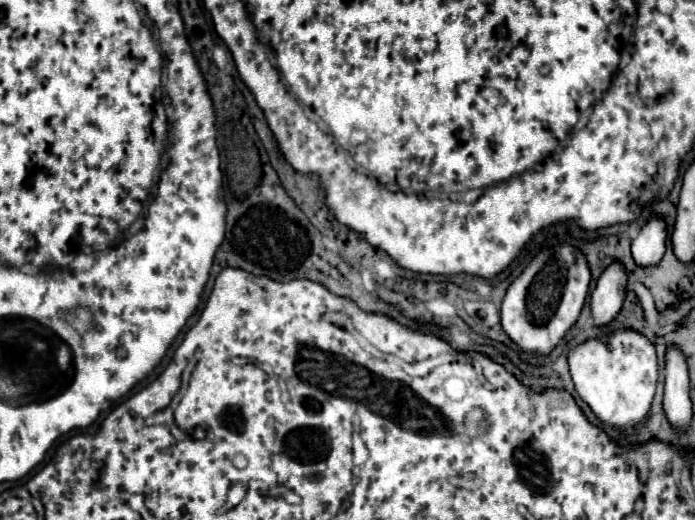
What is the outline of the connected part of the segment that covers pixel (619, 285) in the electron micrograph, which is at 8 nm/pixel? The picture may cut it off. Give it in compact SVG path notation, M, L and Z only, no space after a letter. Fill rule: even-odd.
M614 260L602 272L596 284L596 290L592 292L592 298L590 298L592 316L594 316L596 326L608 324L618 314L626 298L626 284L628 284L628 274L626 274L624 264Z

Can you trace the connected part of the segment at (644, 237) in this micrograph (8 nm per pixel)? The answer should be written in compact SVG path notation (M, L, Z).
M650 218L632 240L632 256L640 266L658 264L666 250L666 220Z

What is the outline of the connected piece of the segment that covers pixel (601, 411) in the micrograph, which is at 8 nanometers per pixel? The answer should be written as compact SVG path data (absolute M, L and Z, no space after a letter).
M622 328L600 338L588 338L568 352L568 366L576 392L600 420L618 428L632 428L646 418L656 390L658 360L654 344L642 332Z

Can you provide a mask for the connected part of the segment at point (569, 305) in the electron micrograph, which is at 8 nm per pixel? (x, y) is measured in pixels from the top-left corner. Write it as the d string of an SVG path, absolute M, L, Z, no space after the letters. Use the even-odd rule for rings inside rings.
M560 244L556 252L538 252L508 286L502 300L502 328L524 350L548 354L578 320L590 286L590 266L584 252Z

